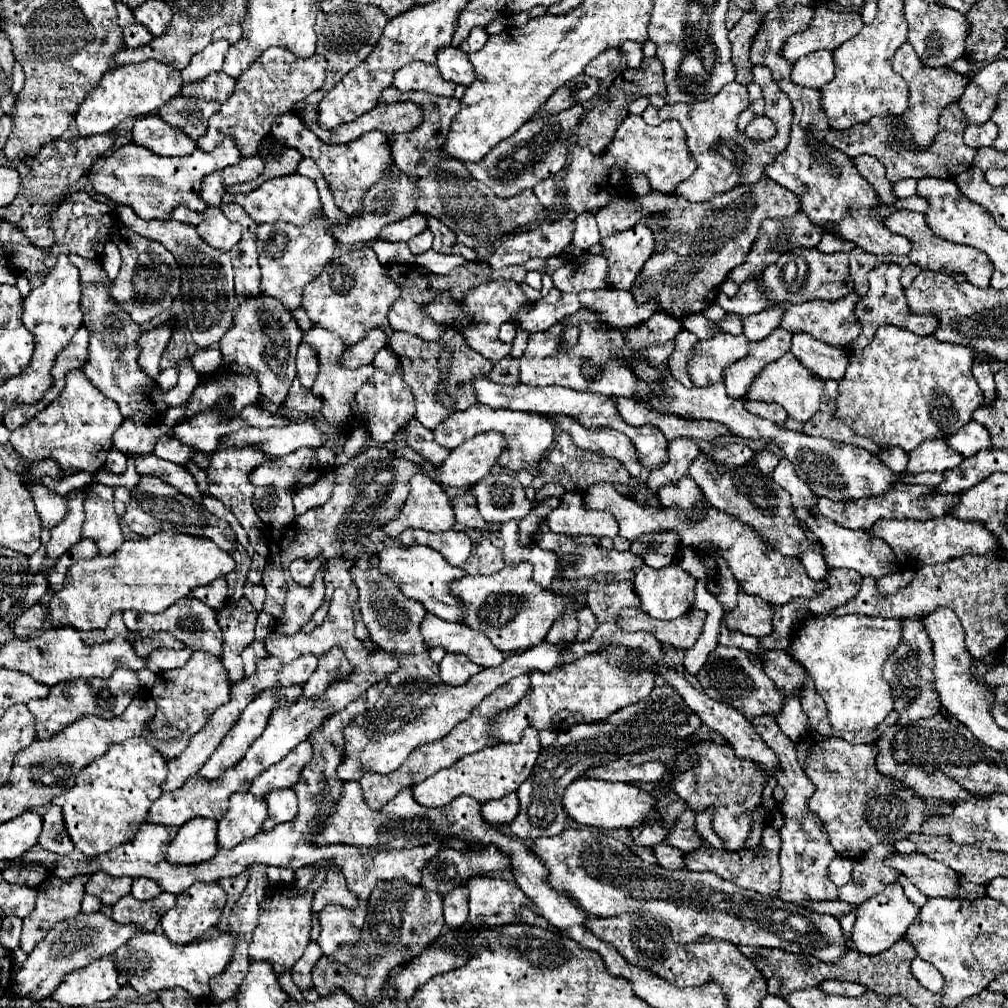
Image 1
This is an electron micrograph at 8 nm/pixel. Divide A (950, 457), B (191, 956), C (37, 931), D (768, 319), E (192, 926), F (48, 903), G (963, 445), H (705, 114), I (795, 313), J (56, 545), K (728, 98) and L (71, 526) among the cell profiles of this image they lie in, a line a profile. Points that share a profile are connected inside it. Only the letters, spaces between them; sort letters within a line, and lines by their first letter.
A
B
C F
D
E
G
H K
I
J L

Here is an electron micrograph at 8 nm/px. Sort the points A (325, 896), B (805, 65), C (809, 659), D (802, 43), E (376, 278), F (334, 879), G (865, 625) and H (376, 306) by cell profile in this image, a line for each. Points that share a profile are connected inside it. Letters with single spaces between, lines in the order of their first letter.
A F
B
C G
D
E H

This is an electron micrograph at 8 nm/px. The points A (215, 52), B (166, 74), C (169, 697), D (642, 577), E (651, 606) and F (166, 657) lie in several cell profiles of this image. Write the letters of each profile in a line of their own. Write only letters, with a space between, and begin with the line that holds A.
A
B
C
D E
F

